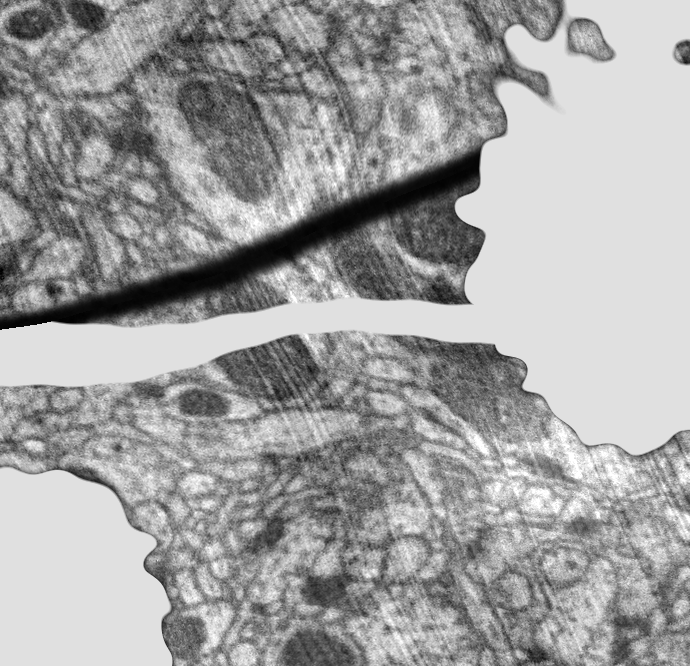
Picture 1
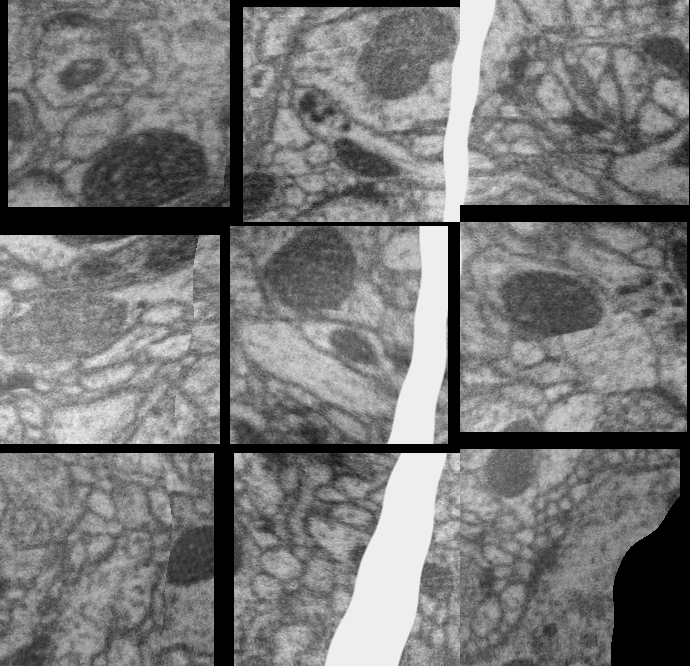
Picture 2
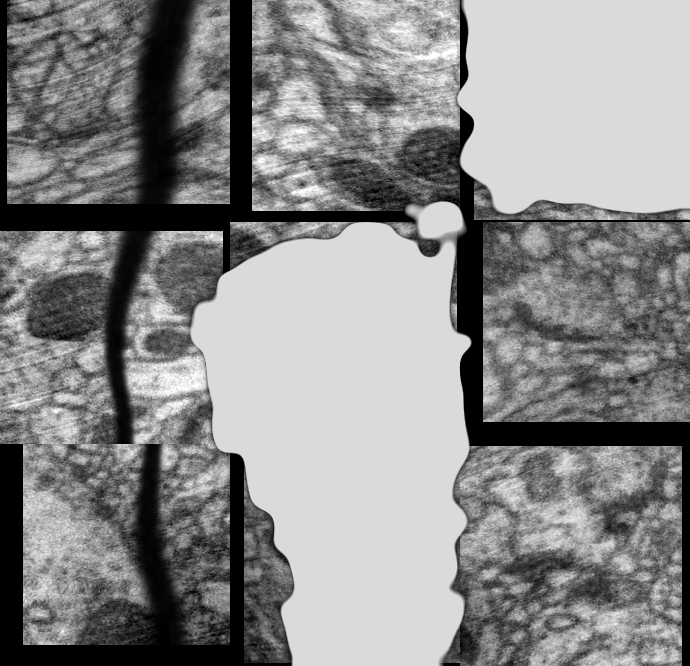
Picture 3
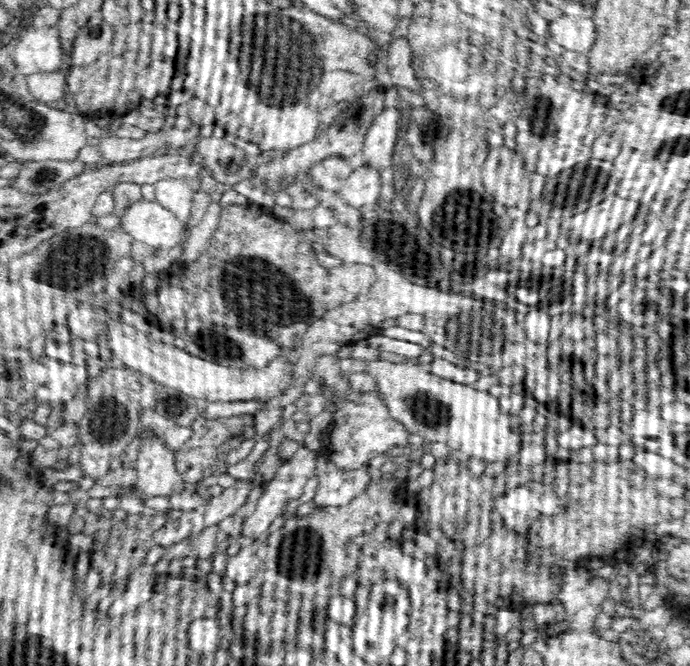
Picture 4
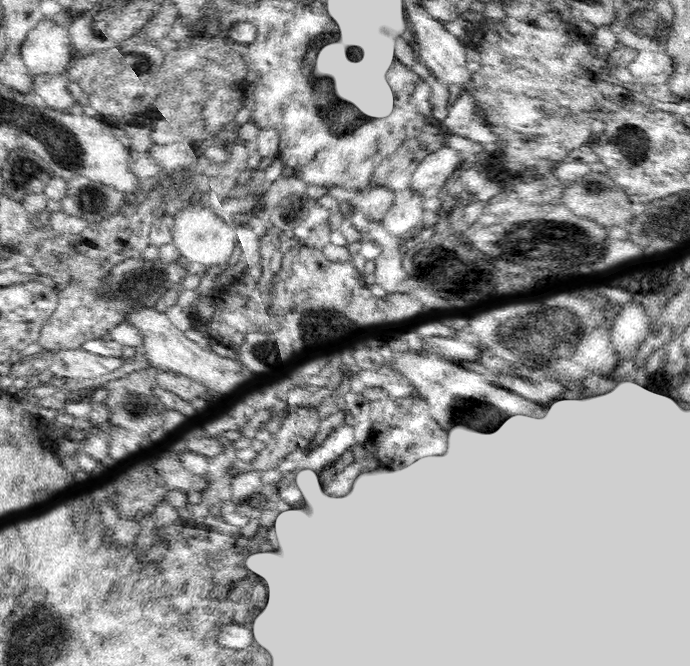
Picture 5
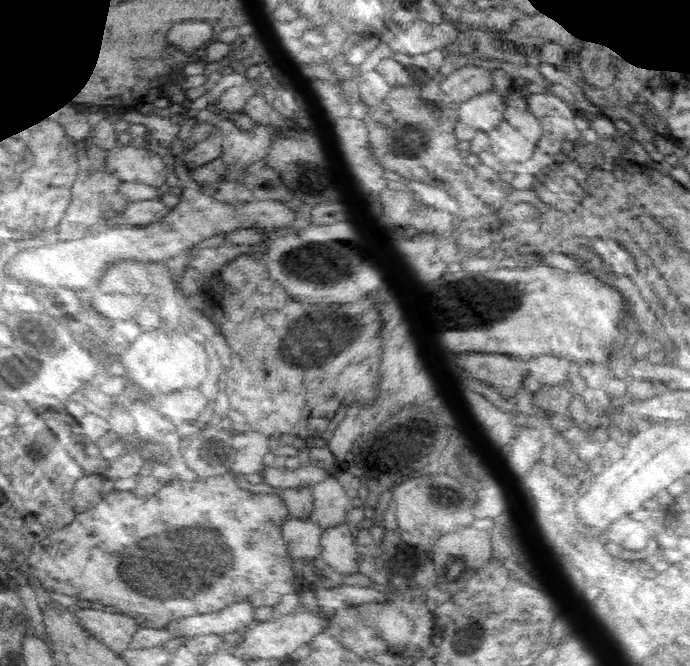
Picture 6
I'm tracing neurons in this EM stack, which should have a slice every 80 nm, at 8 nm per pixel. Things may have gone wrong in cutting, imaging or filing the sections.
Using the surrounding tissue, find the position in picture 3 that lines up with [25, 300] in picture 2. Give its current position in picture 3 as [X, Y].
[507, 230]

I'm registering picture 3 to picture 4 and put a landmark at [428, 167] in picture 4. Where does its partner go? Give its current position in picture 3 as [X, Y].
[391, 120]

